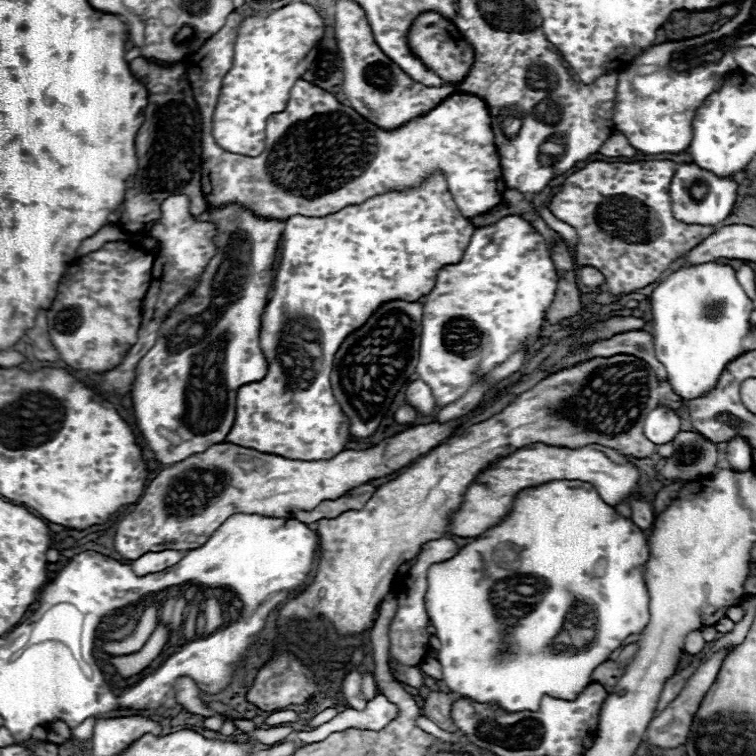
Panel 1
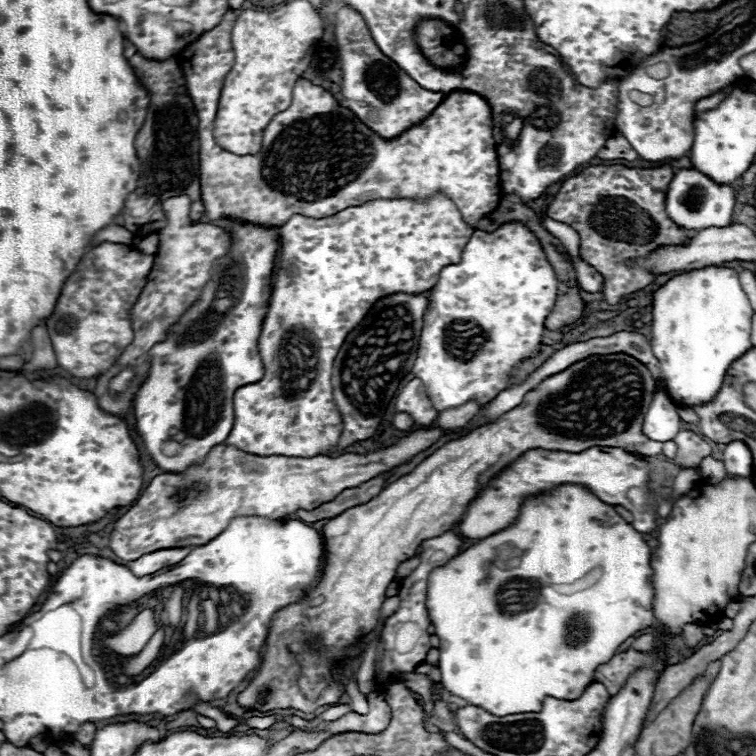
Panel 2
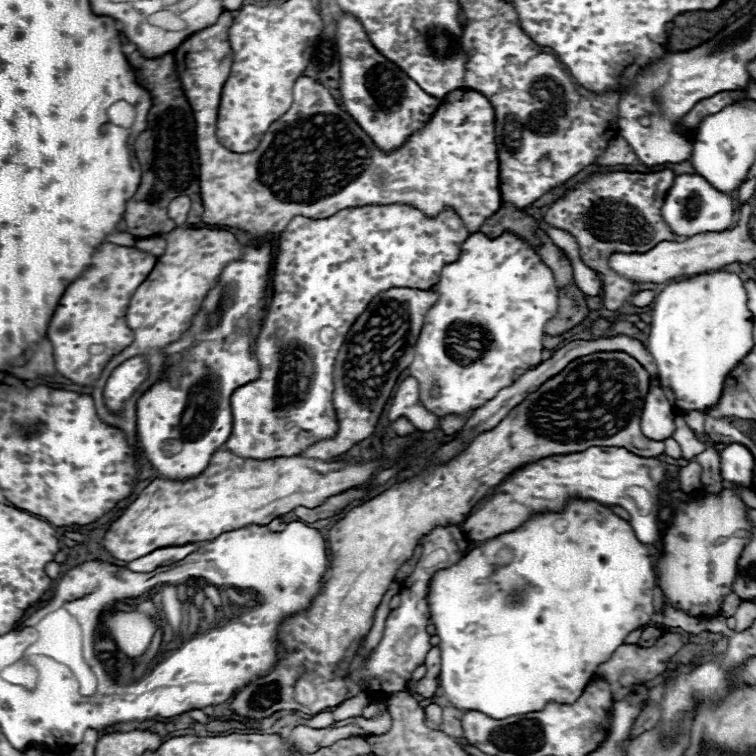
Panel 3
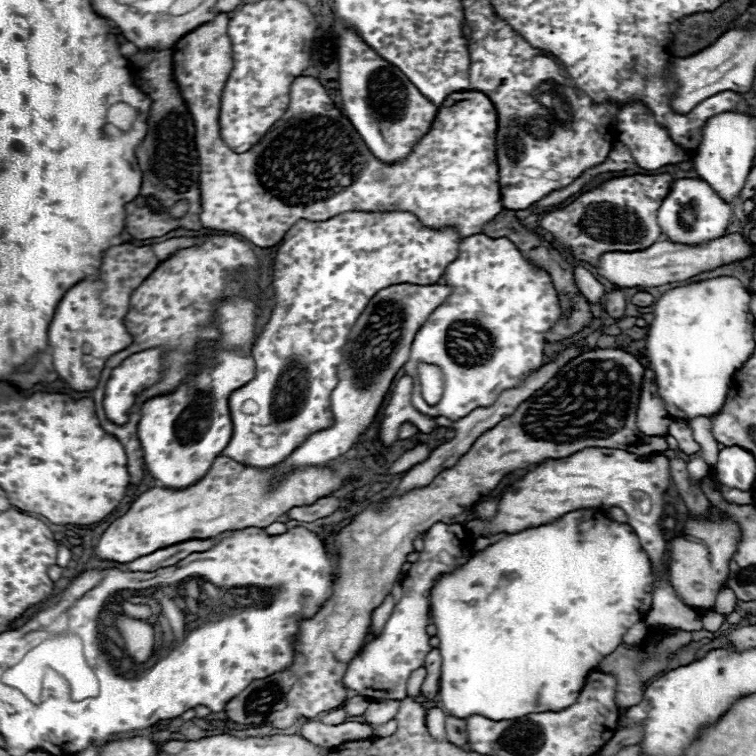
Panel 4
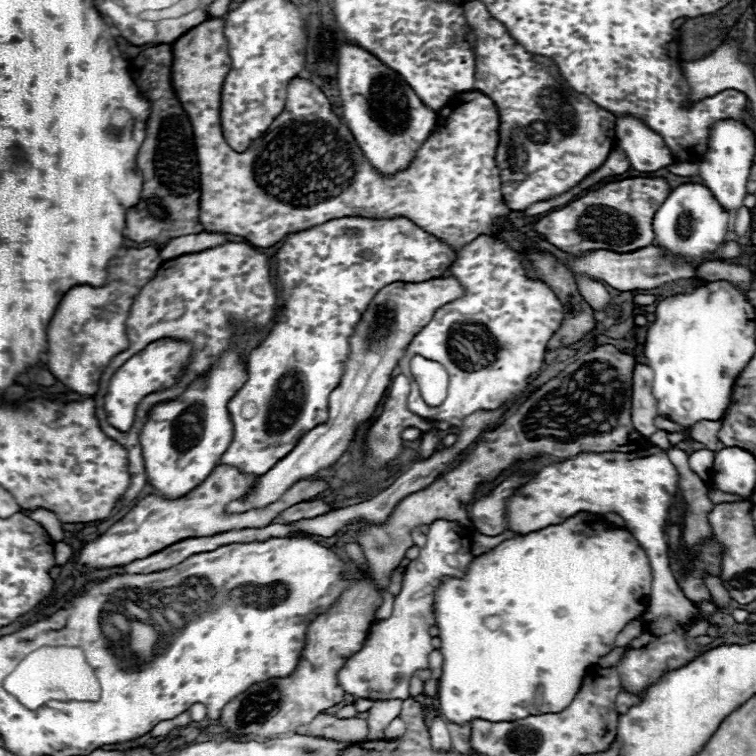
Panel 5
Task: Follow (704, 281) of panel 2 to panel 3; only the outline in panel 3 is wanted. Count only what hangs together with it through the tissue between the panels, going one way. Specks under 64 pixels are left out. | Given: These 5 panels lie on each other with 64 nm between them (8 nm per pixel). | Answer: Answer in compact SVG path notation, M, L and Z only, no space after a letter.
M712 272L712 274L698 274L686 280L670 282L652 302L652 324L648 336L648 352L656 362L658 380L664 390L666 400L674 404L672 408L678 414L686 412L704 412L706 408L714 408L718 404L726 376L734 370L734 364L742 360L754 348L752 340L752 322L754 316L748 310L748 294L738 278L738 274L728 272Z

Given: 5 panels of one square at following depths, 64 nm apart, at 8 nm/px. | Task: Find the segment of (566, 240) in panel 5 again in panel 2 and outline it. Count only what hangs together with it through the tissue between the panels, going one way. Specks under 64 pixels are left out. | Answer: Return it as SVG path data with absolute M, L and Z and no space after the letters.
M590 166L578 176L568 178L550 202L546 216L568 224L580 236L580 256L586 264L604 276L604 300L618 304L626 294L646 288L654 276L634 272L622 262L626 258L646 256L662 244L686 244L696 232L680 230L666 214L666 190L674 178L670 166L626 168L626 166Z

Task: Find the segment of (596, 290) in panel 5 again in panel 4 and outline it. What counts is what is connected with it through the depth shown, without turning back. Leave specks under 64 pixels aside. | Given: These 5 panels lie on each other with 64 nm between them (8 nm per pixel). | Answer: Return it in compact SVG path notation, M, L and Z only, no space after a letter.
M578 266L574 268L574 278L576 278L576 286L582 292L582 296L590 302L590 304L602 304L606 290L604 286L594 278L592 272L588 272L586 268Z

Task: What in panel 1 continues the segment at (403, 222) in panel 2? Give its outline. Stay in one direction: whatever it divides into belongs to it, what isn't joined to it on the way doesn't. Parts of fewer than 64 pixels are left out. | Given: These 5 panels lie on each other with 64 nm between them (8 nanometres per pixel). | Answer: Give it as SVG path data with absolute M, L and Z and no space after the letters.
M440 174L416 190L386 192L324 218L290 216L280 238L282 258L260 330L268 374L260 382L238 388L236 420L226 442L292 460L334 458L342 452L348 442L350 422L336 404L330 388L334 354L344 338L360 328L382 302L398 298L414 302L426 296L434 288L440 268L462 260L472 234L472 222L460 214Z

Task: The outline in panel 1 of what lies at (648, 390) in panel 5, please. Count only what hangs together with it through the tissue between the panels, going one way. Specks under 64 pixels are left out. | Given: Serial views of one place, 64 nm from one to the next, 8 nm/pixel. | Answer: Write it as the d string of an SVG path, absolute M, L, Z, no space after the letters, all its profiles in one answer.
M658 406L650 416L644 420L644 434L654 444L672 442L674 436L680 432L680 418L668 406Z

